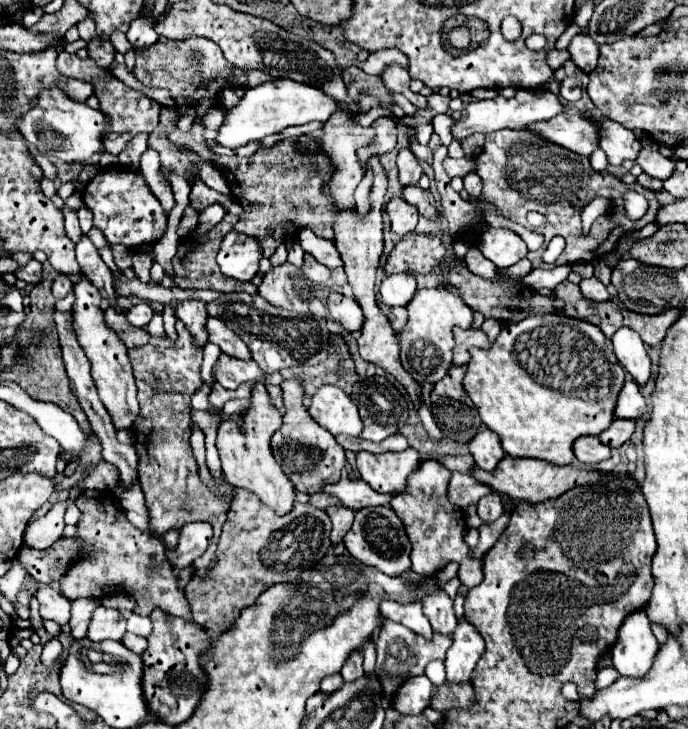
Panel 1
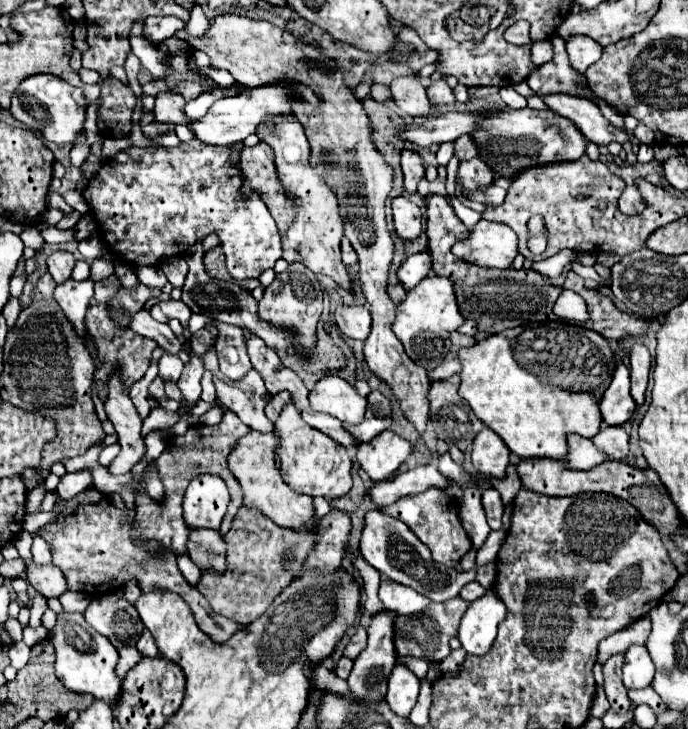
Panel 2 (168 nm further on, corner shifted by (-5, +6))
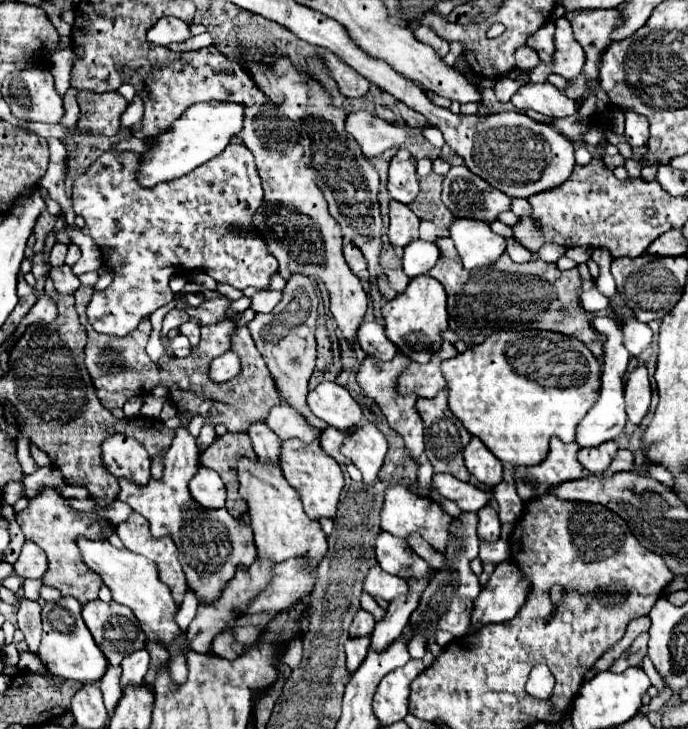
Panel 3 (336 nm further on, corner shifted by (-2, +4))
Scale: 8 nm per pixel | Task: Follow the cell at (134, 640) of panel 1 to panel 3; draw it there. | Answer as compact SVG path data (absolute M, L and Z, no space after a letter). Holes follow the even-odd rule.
M111 665L107 669L107 673L103 675L101 683L99 683L103 699L105 699L105 707L107 707L109 713L111 713L111 707L115 707L115 703L119 701L119 695L121 695L119 679L121 679L121 665L115 665L115 667Z

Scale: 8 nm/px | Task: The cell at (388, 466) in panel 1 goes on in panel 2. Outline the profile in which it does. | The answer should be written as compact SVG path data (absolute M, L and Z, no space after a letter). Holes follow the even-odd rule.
M386 429L378 433L374 441L358 445L356 459L372 481L382 481L392 477L392 473L410 457L410 453L412 445Z

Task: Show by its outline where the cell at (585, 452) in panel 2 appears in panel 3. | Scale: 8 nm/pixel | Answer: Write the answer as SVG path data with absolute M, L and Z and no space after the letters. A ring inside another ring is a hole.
M553 437L551 451L543 463L531 467L515 467L515 485L519 497L527 501L531 495L547 493L551 485L581 479L585 467L579 463L577 451L577 443L563 443L561 439Z

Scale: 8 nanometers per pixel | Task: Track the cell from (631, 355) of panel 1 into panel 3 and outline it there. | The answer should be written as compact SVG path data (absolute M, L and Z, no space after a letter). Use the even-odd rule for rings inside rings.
M637 365L629 377L627 377L627 385L625 385L625 403L627 403L627 415L629 421L639 425L641 419L647 413L651 401L651 385L649 385L649 377L647 377L647 367Z

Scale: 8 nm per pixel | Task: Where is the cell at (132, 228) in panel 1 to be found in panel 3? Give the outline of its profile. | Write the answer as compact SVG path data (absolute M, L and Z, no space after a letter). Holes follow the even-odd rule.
M227 145L221 155L199 165L191 173L159 183L153 189L139 185L139 163L143 155L137 151L105 151L73 185L75 215L85 219L83 231L97 243L105 265L113 273L113 283L97 291L87 307L89 323L97 333L125 337L149 317L155 309L173 301L169 279L203 269L219 283L229 283L239 291L247 287L267 287L269 277L277 271L277 261L267 249L267 241L253 231L255 211L263 203L263 187L255 167L253 153L245 145Z

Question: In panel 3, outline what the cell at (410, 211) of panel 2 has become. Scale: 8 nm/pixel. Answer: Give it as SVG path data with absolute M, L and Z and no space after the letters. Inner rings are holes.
M391 201L389 207L389 241L393 247L405 247L407 243L415 241L419 237L419 217L403 203Z

